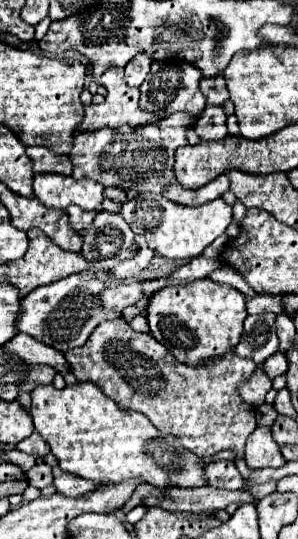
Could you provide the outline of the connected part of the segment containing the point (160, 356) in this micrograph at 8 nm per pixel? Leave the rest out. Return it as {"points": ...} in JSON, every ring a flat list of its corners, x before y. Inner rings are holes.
{"points":[[122,319,100,323,84,347,70,349,64,357,78,381,98,383,120,407,148,415,160,433,178,437,198,457,210,455,210,431,214,427,216,447,212,455,230,449,238,459,244,457,244,427,254,427,256,417,254,407,240,397,238,385,252,377,256,371,254,361,226,353,224,357,214,357,194,367,184,365,152,335,134,331]]}

